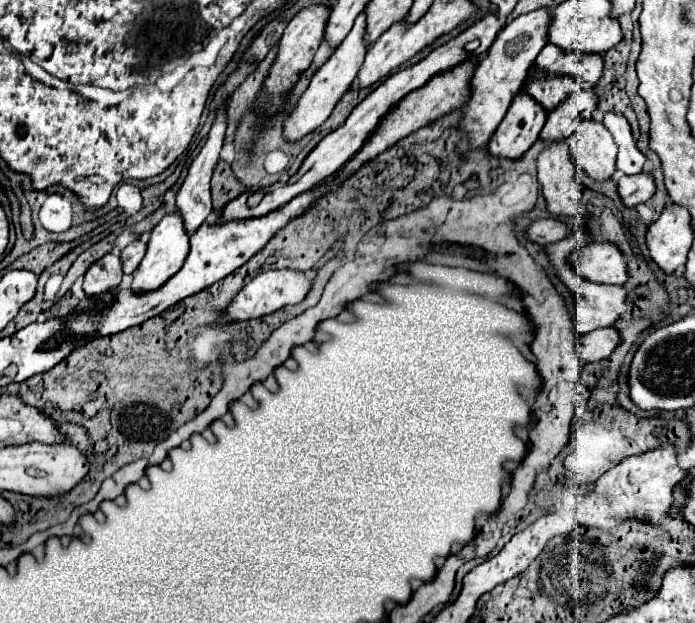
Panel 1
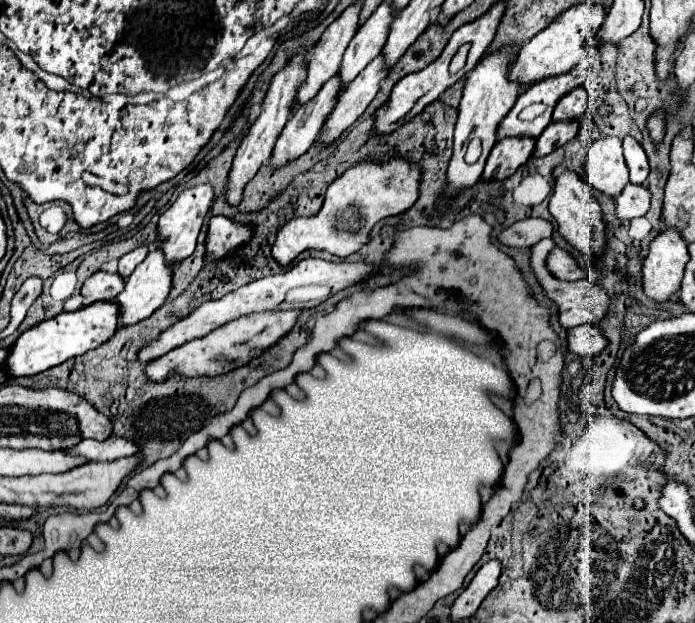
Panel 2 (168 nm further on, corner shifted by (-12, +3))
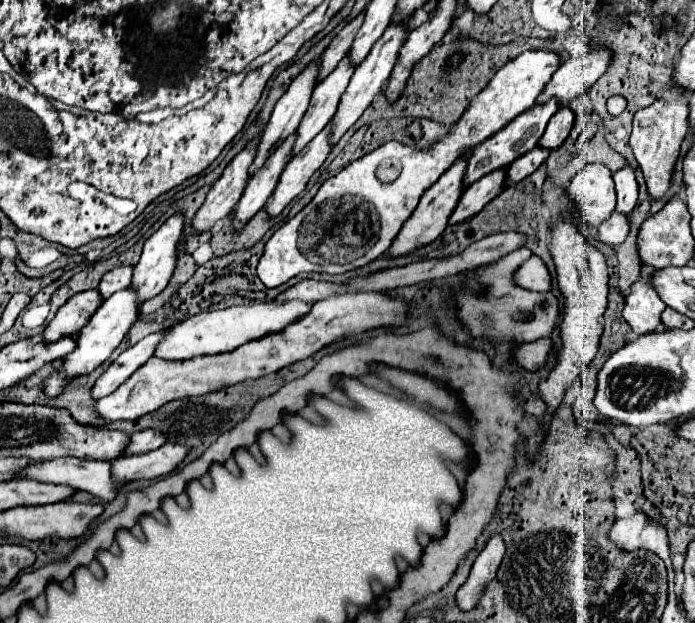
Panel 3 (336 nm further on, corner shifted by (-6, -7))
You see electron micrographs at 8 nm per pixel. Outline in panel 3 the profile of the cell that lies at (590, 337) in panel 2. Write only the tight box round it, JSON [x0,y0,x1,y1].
[516,338,552,370]

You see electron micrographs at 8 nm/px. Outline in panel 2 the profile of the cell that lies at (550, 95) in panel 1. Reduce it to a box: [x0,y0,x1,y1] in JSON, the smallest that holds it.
[554,86,586,122]

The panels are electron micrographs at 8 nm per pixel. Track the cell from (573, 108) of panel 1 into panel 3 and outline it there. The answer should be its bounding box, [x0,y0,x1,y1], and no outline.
[506,146,550,186]

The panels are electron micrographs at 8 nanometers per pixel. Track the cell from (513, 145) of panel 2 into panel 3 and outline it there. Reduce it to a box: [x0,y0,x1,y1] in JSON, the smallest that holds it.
[450,168,506,224]

